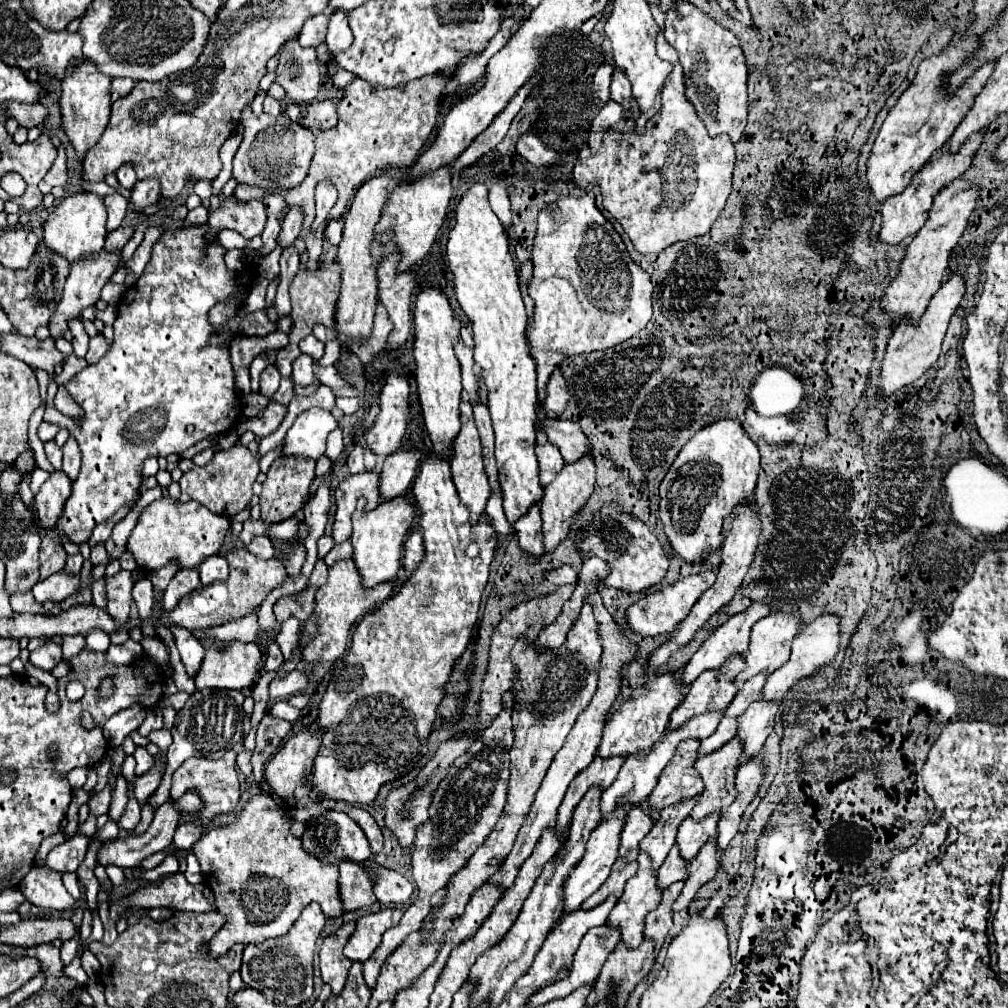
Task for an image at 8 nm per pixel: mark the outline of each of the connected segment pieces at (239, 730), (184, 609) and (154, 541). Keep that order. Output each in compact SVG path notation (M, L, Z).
M205 688L205 690L195 690L187 704L177 712L175 718L175 736L173 744L167 750L167 770L161 778L159 788L153 792L148 801L157 810L165 800L169 800L169 782L173 770L181 766L191 756L201 756L201 758L221 758L225 750L231 750L237 746L243 738L243 692L241 690L219 690L219 688Z
M237 548L237 550L229 552L225 558L227 558L229 568L231 568L229 580L213 582L209 586L199 586L197 590L193 590L191 594L181 598L177 608L173 608L171 612L167 612L165 608L151 612L151 616L149 616L151 624L155 626L155 620L161 620L167 628L171 624L175 624L175 626L185 628L189 632L211 630L211 628L223 626L225 622L233 622L233 620L243 618L245 614L257 610L259 604L267 598L267 594L271 590L275 590L277 586L281 586L281 582L285 582L285 578L289 578L289 574L285 570L283 552L275 554L269 560L261 560L261 558L253 556L251 552L247 552L245 548Z
M161 496L159 500L143 508L137 526L127 540L127 550L135 556L137 566L145 572L159 570L173 560L179 568L193 570L209 556L215 556L219 552L227 532L229 520L225 516L217 516L193 500L183 504L179 500L173 500L171 496Z

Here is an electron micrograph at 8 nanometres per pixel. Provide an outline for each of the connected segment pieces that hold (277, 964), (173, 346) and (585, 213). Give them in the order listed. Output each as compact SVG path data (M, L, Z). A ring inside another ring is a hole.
M309 904L285 936L265 940L261 946L245 946L241 962L243 982L277 1004L297 1006L309 1000L313 994L313 950L323 924L325 916L321 908L317 904Z
M207 226L165 230L161 238L155 242L145 272L123 294L117 306L117 320L113 324L115 340L109 352L99 362L89 364L87 368L77 372L69 382L63 384L65 390L71 394L71 398L83 410L83 416L79 420L61 414L55 408L53 398L59 388L57 382L51 380L47 386L47 408L43 420L67 428L71 436L75 436L75 440L79 442L83 454L81 472L73 482L71 496L67 498L55 526L77 546L85 544L91 536L91 530L97 524L107 522L117 510L121 510L123 506L131 506L131 508L137 506L141 498L139 488L143 482L141 472L143 472L145 458L161 456L161 454L181 454L187 448L195 446L199 440L217 436L235 426L241 414L241 404L235 392L229 342L235 338L235 334L265 336L269 332L275 332L277 328L263 310L253 314L239 312L225 326L223 334L217 334L209 326L207 322L209 308L221 300L227 300L235 290L249 288L253 274L251 274L251 266L241 274L229 272L223 262L225 248L219 246L217 242L203 242L205 230ZM187 426L195 428L193 434L185 432Z
M587 192L581 198L559 198L539 212L537 234L533 240L533 276L529 282L529 296L535 300L533 326L527 328L529 346L533 360L537 364L537 392L539 402L543 398L545 382L555 366L563 362L565 356L607 350L615 344L625 342L647 326L653 316L651 308L651 280L649 274L637 266L621 236L615 232L613 224L595 206L595 194Z

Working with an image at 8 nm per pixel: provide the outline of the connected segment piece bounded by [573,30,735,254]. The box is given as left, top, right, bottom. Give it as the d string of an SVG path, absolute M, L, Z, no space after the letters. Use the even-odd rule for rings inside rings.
M663 30L657 36L657 54L663 60L669 60L673 64L673 70L667 76L665 86L661 88L661 110L647 122L645 132L639 134L635 128L635 120L641 114L635 98L631 100L629 118L623 116L625 110L621 104L607 102L593 118L589 136L581 146L573 168L573 180L577 186L589 186L593 182L601 186L603 206L611 212L613 218L621 222L635 250L641 254L659 254L673 242L707 234L711 224L721 214L731 192L731 172L735 164L735 150L729 136L709 136L705 122L697 116L695 106L685 96L683 66L673 46L665 40Z

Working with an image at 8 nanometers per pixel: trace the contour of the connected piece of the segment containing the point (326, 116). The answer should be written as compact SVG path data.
M315 100L309 104L291 102L285 106L285 114L293 122L309 128L313 134L329 130L337 124L337 112L333 100Z

